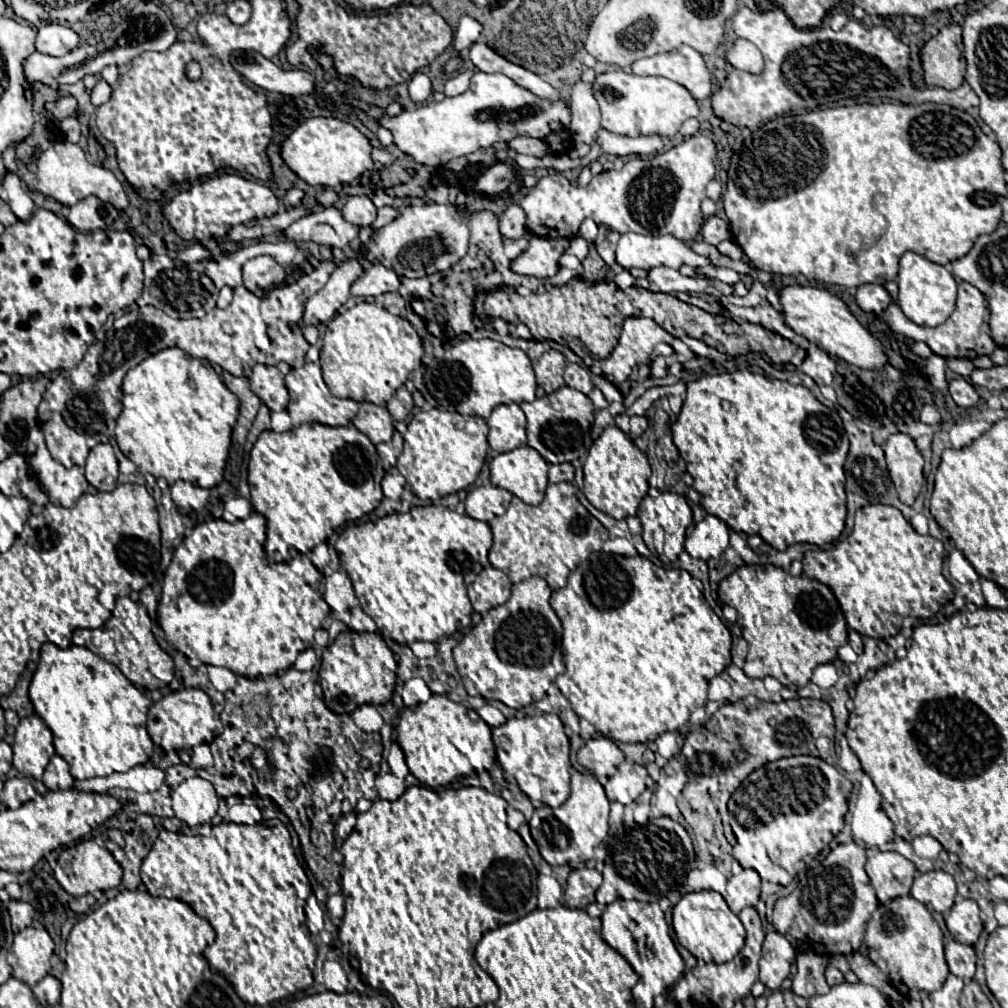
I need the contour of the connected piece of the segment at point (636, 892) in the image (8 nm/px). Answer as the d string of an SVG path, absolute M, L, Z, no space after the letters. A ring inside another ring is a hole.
M653 818L647 824L623 824L617 836L609 840L609 852L603 868L603 884L597 890L597 904L603 908L617 898L631 898L641 902L659 902L663 896L679 890L685 884L687 874L695 868L695 852L687 830L671 818Z

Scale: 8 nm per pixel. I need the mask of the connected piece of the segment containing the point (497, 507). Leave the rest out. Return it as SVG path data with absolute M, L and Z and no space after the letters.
M479 486L467 494L465 510L467 510L467 516L489 522L493 516L501 516L507 512L511 498L513 496L503 488Z

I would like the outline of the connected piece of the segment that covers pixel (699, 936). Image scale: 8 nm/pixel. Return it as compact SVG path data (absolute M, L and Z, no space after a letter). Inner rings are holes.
M711 890L685 894L673 908L673 930L683 948L687 948L697 959L706 963L723 964L735 958L745 946L745 928L737 914L733 914L721 894Z

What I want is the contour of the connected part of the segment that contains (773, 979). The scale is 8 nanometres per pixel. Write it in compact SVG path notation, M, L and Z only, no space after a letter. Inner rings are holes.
M767 932L763 942L763 954L759 960L759 980L769 990L779 990L783 980L789 978L791 964L795 962L795 948L779 932Z

